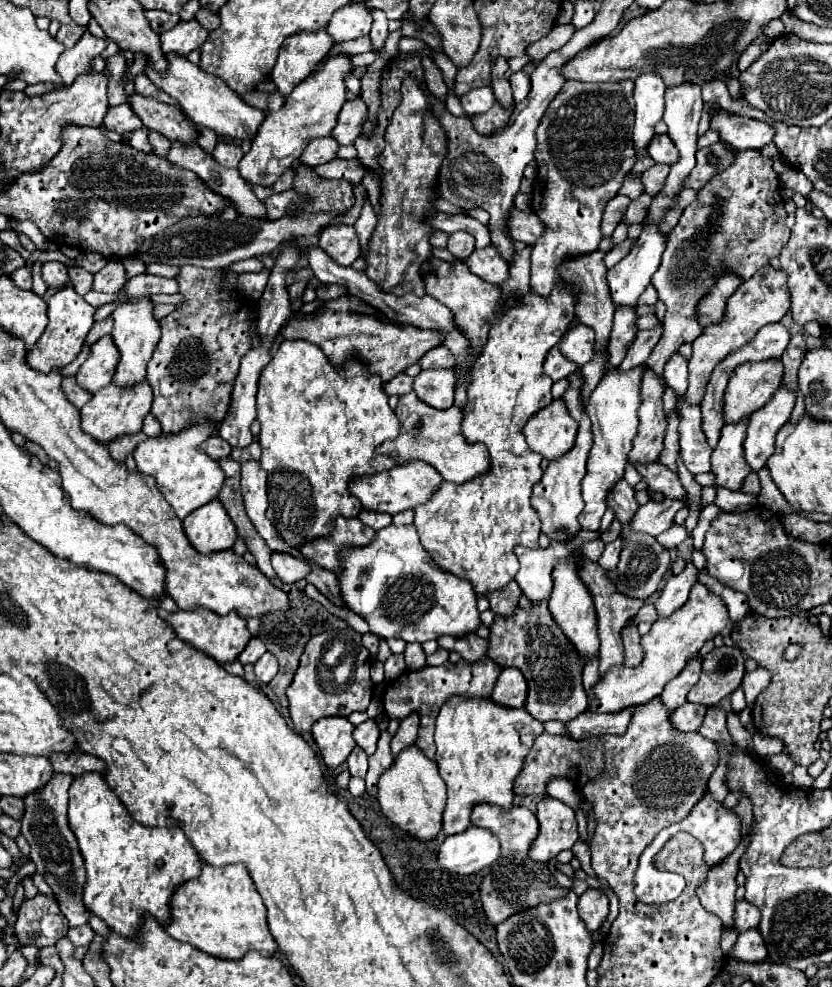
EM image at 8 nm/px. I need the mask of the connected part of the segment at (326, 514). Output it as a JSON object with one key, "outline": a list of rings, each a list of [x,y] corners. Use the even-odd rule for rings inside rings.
{"outline":[[[307,340],[281,342],[275,358],[263,368],[257,392],[257,420],[261,422],[261,468],[269,474],[267,518],[291,548],[299,550],[307,542],[329,536],[337,516],[357,518],[361,504],[349,492],[349,484],[359,476],[397,466],[395,454],[377,454],[377,446],[397,436],[397,416],[389,408],[387,394],[381,386],[381,378],[367,374],[367,368],[359,360],[349,360],[349,364],[337,372],[321,348]]]}

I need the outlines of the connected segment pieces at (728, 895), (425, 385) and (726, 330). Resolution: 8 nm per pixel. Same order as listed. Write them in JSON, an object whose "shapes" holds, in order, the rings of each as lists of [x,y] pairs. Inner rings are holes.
{"shapes":[[[[751,824],[751,830],[747,832],[745,842],[739,844],[739,848],[735,848],[735,852],[731,852],[727,860],[723,860],[723,864],[711,868],[705,884],[697,890],[703,908],[715,914],[723,922],[723,930],[735,930],[735,922],[733,922],[733,912],[737,902],[735,876],[739,872],[739,858],[745,854],[747,844],[751,840],[751,832],[753,832],[753,824]]],[[[445,368],[421,370],[413,382],[415,394],[425,404],[439,410],[453,406],[453,388],[455,388],[455,372]]],[[[771,266],[761,268],[751,280],[743,282],[737,292],[727,300],[723,320],[717,324],[709,324],[703,334],[693,342],[693,356],[689,360],[689,386],[687,394],[683,394],[683,402],[687,404],[701,404],[707,388],[707,380],[711,378],[711,372],[715,364],[719,364],[723,358],[727,358],[733,350],[745,346],[755,338],[759,328],[767,324],[779,322],[787,310],[789,310],[789,292],[787,292],[787,276],[781,270],[775,270]]]]}

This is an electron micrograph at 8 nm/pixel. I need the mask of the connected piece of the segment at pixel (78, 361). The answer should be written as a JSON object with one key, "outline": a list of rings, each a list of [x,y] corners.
{"outline":[[[85,344],[85,346],[83,346],[83,350],[81,350],[81,354],[79,354],[71,364],[61,369],[62,376],[75,376],[83,362],[87,360],[89,352],[91,352],[91,346],[89,346],[89,344]]]}

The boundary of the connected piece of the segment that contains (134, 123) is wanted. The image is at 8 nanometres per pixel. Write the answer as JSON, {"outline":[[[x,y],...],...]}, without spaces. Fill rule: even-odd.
{"outline":[[[125,102],[125,104],[115,106],[107,112],[103,126],[117,132],[117,134],[125,134],[125,132],[135,132],[135,130],[143,128],[143,122],[139,120],[139,116],[135,116],[133,108]]]}

